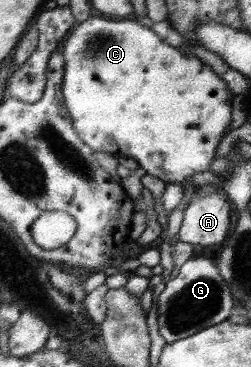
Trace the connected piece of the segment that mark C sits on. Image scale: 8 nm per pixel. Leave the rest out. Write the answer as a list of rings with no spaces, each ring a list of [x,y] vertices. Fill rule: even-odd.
[[[90,16],[88,19],[76,23],[66,37],[62,48],[62,55],[65,60],[62,94],[64,95],[64,106],[70,114],[73,127],[82,142],[91,146],[94,151],[109,152],[117,157],[128,156],[134,158],[139,167],[146,170],[146,174],[150,174],[154,178],[160,178],[165,184],[181,184],[187,178],[191,178],[193,174],[209,170],[214,155],[218,152],[218,143],[226,135],[226,130],[232,122],[232,98],[235,96],[228,90],[226,82],[214,73],[210,66],[192,53],[184,56],[178,50],[179,48],[169,46],[135,17],[114,21]]]

